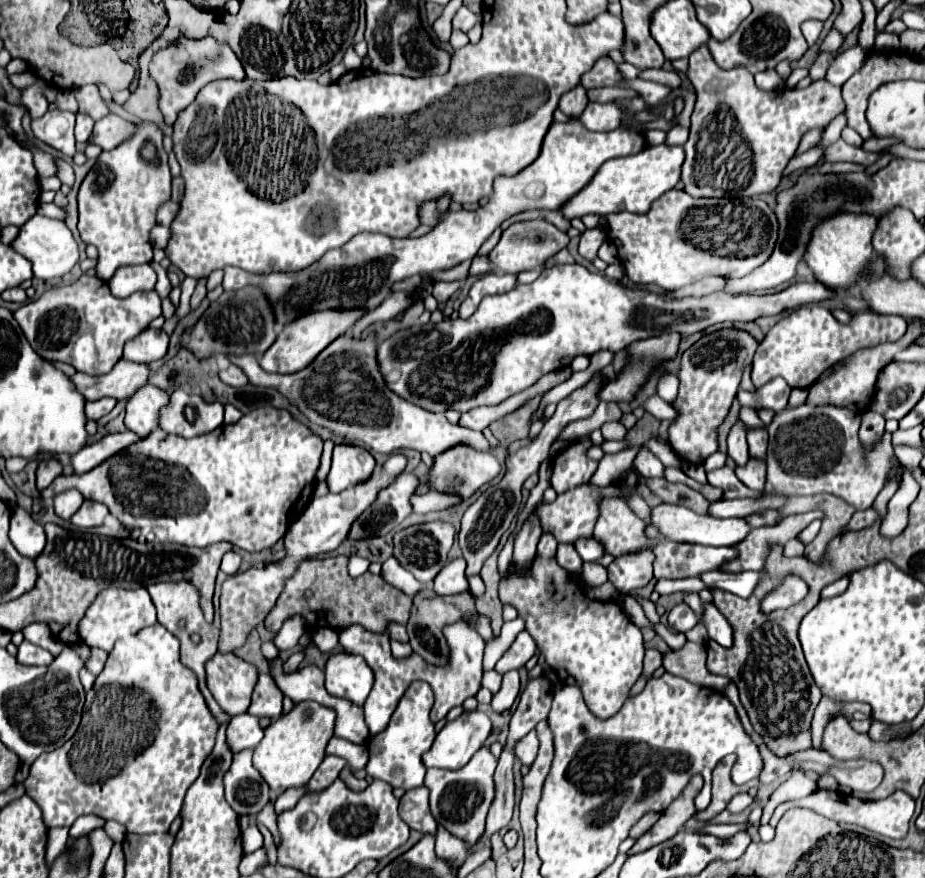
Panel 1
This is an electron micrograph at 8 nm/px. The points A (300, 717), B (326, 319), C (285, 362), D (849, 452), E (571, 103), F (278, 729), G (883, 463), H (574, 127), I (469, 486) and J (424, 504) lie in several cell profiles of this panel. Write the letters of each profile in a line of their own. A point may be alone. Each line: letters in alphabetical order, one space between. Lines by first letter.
A F
B C
D G
E
H
I
J

